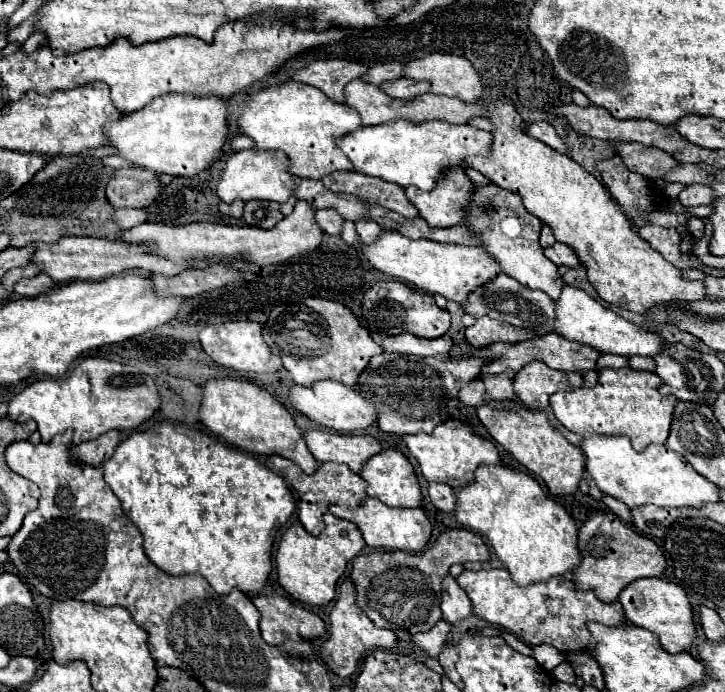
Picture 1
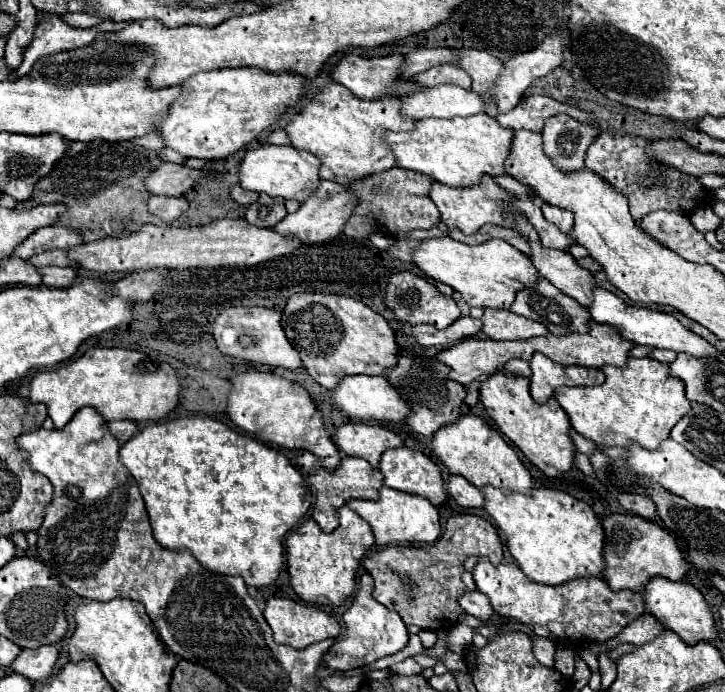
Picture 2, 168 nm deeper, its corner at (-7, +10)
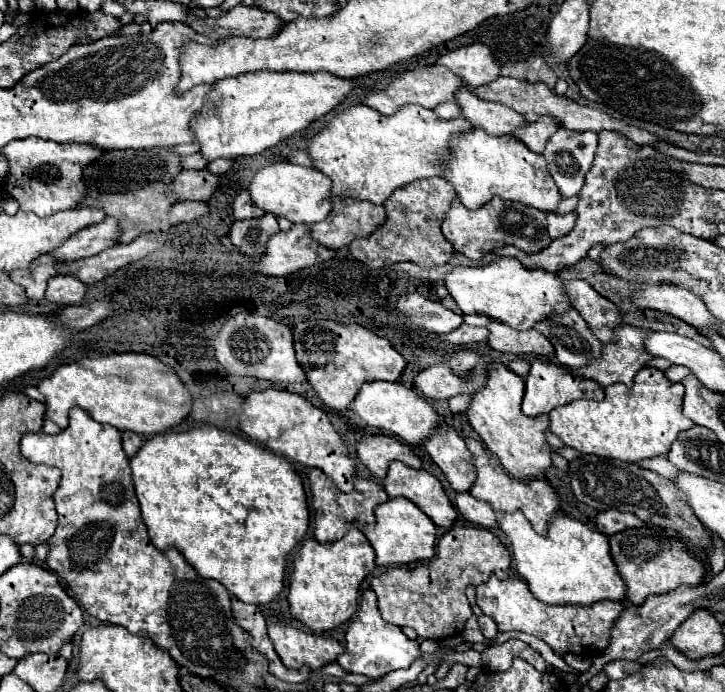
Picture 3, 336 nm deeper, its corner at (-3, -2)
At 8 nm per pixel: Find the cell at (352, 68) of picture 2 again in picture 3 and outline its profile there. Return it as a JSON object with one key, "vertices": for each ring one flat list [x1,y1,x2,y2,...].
{"vertices":[[423,66,423,68,415,68,411,72,405,72,395,82,391,82,385,90,371,92,365,98,365,104,375,108,377,112,381,112,385,116,395,114,401,106,411,104,411,102,419,104,423,108,435,108,441,102,455,102,455,92,463,86,467,86,467,84,463,84,463,80,459,80,451,70,447,70,443,66]]}

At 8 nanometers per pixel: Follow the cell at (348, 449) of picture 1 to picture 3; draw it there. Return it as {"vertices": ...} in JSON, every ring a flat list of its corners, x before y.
{"vertices":[[387,434,363,436,357,442,357,454,359,454,359,460,371,470,371,474,375,474,379,478,385,478,389,464,393,460,399,460,417,470,423,468,421,460,413,454,413,450,407,444,403,444,399,438,387,436]]}

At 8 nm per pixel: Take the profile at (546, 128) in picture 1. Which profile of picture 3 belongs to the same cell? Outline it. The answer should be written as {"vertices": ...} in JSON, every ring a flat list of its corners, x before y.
{"vertices":[[559,128,543,152,551,176,559,186,561,196,577,196,583,188,587,170,593,164,593,154,597,148,595,132,571,132]]}

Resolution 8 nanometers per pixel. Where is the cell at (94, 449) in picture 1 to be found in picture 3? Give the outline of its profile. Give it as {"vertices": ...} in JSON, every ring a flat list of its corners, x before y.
{"vertices":[[123,432,123,450,127,452,129,458,133,458,137,454,141,444,143,444,143,438,139,434,135,434,135,432]]}

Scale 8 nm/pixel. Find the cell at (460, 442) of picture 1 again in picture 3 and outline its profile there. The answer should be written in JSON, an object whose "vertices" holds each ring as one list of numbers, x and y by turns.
{"vertices":[[467,438,465,442,467,442,469,452,475,458,475,468,477,468,477,482,475,482,475,486,471,488,469,494,475,496,475,498,479,498,479,500,491,502,497,512,515,512,515,510,521,510,525,514,525,518,533,524,535,532,545,534,547,532,547,522,559,512,559,504,561,504,561,498,551,488,551,484,547,480,523,480,521,482,517,478,511,478,501,468,499,460,481,442,471,440,471,438]]}

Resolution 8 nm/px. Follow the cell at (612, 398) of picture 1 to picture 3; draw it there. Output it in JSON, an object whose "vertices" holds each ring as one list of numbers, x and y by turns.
{"vertices":[[643,368,635,376,635,384,627,388,625,384,611,384,605,388,605,400,591,402,591,400,577,400,569,402,567,406,559,406,549,412,551,418,551,432,569,448,575,448,581,454,595,454,601,458,617,458,625,462,639,462,645,458,665,456,671,444,677,440,679,432,693,426,693,422,683,416,683,384,675,384,667,380,667,376,657,368]]}

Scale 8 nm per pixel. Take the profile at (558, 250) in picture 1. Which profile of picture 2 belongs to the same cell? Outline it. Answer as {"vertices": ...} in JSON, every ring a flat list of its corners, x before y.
{"vertices":[[483,176,479,180,479,184,473,184,473,186,467,186,467,188,449,188,449,186,443,186,439,182,433,182,429,196,431,196,431,200,435,202,435,206,441,212,441,222,445,226,449,226,449,228,459,228,463,234,473,234,473,232,477,232,487,222,505,226,503,212,505,210,517,210,517,212,523,212,527,216,527,220,535,226,535,230,539,232,539,238,541,238,543,246,557,248,557,250,567,250,571,246,571,242,573,242,569,234,559,232,559,228,555,228,553,224,549,224,543,218,539,204,533,204,535,200,531,200,529,196,519,198,515,194,509,194,507,190,503,190,501,186,497,186,491,176]]}

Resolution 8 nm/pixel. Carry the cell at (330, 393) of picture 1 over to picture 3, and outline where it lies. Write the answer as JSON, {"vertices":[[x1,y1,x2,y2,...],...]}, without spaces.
{"vertices":[[399,382,363,384,351,410,355,414,359,414,369,426,387,430,411,446,423,444,423,440,427,440,427,436,431,436,431,432,435,432,435,428,439,428,439,420,445,420,425,398,421,398,415,390,405,388]]}

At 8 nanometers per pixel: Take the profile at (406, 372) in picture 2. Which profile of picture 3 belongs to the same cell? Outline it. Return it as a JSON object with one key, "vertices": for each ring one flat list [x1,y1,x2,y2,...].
{"vertices":[[443,424,443,428,425,442,425,450,441,468,455,492,471,490,471,484,475,484,475,466,471,464,471,452,467,452,465,440,453,426]]}

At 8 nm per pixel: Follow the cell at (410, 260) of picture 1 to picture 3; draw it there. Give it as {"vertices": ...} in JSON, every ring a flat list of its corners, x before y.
{"vertices":[[501,258,499,262,481,268,455,266,447,274,445,286,463,314,485,314,515,330,531,330,539,320,559,316,571,308,571,300,559,276,541,268,529,270,517,258]]}

